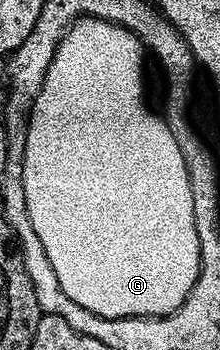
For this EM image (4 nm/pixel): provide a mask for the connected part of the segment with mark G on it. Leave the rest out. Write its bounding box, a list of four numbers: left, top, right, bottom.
[23,17,201,319]

